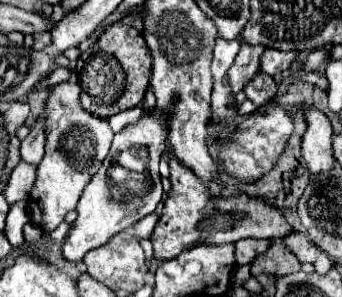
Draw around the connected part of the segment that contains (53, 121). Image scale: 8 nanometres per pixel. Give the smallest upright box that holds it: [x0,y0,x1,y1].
[27,80,113,240]

